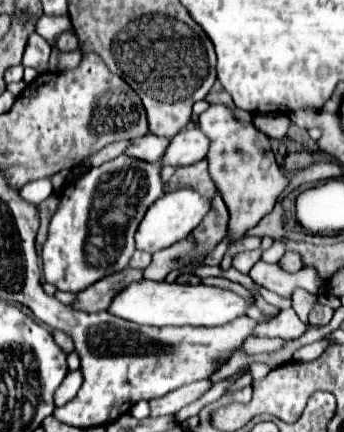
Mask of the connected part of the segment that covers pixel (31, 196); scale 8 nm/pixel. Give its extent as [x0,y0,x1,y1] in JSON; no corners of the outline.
[20,178,52,204]

